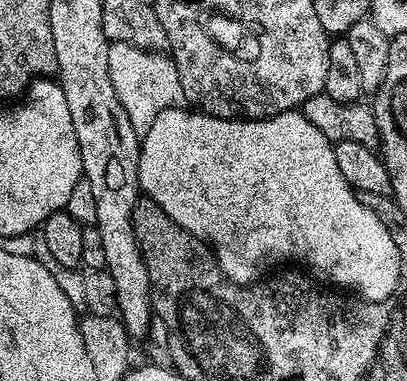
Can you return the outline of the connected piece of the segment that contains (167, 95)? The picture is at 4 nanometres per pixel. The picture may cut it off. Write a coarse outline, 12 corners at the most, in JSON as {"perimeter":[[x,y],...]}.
{"perimeter":[[111,44],[108,70],[128,122],[146,132],[187,107],[169,55]]}

